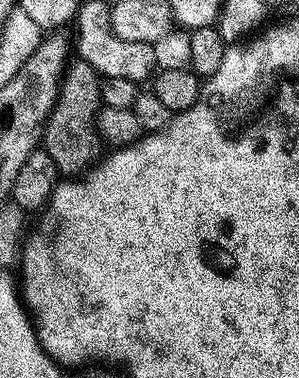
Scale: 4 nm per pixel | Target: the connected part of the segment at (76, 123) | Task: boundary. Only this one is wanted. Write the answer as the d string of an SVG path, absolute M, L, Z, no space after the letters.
M76 58L67 65L59 89L59 96L56 104L52 108L52 113L48 116L48 121L44 126L42 148L50 154L50 158L55 162L57 169L64 174L76 174L85 169L94 158L92 156L92 136L94 140L94 128L91 123L84 121L84 108L80 104L97 103L98 100L98 77L96 72L87 62Z

